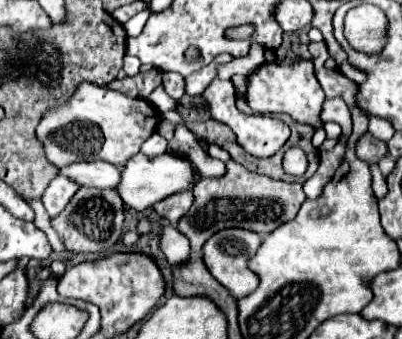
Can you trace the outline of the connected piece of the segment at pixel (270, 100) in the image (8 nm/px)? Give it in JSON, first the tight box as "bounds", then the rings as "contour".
{"bounds":[246,58,324,130],"contour":[[[274,58],[272,62],[266,62],[258,66],[248,76],[248,90],[246,90],[246,102],[256,114],[288,114],[296,122],[314,126],[314,130],[322,128],[324,122],[320,120],[320,110],[324,102],[324,90],[316,78],[312,60],[304,58]]]}

